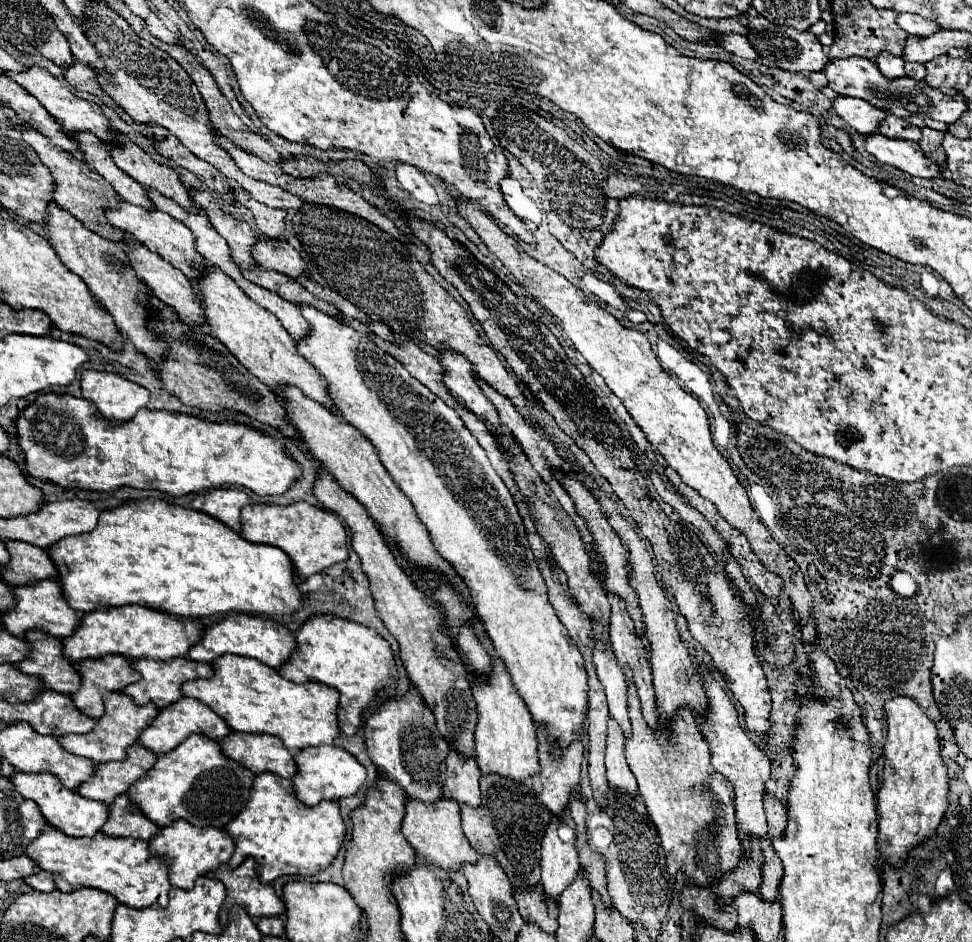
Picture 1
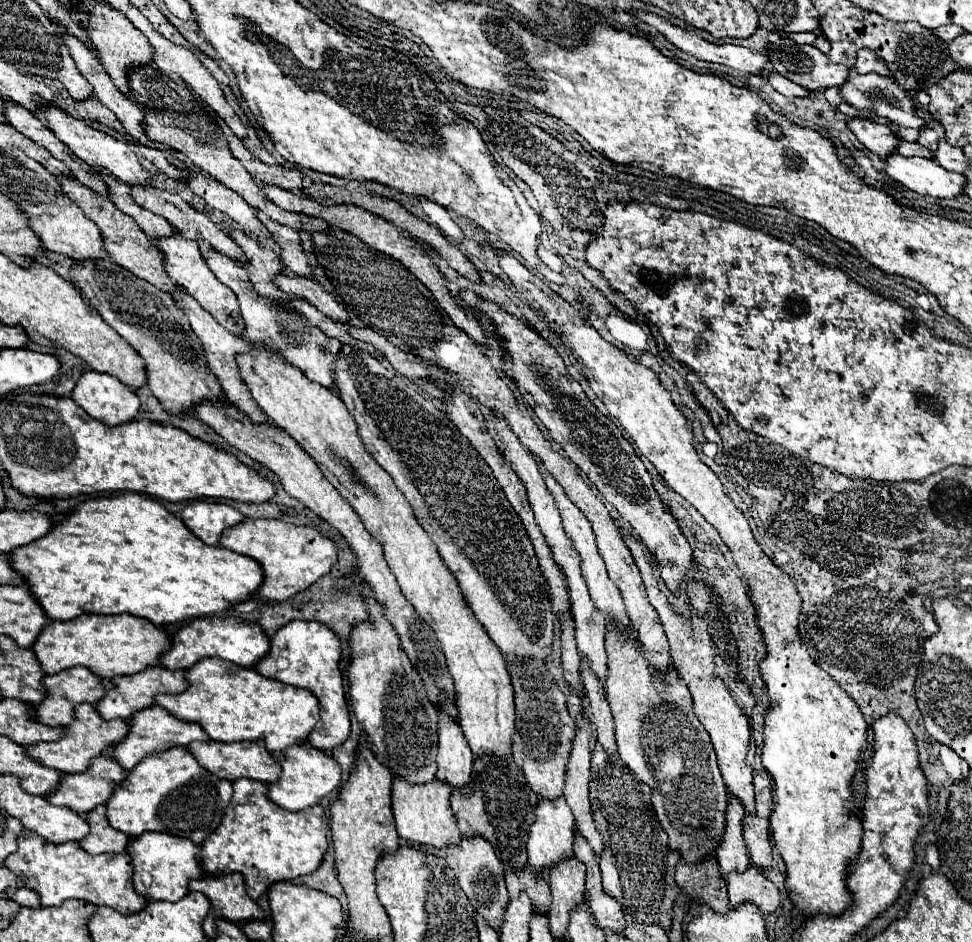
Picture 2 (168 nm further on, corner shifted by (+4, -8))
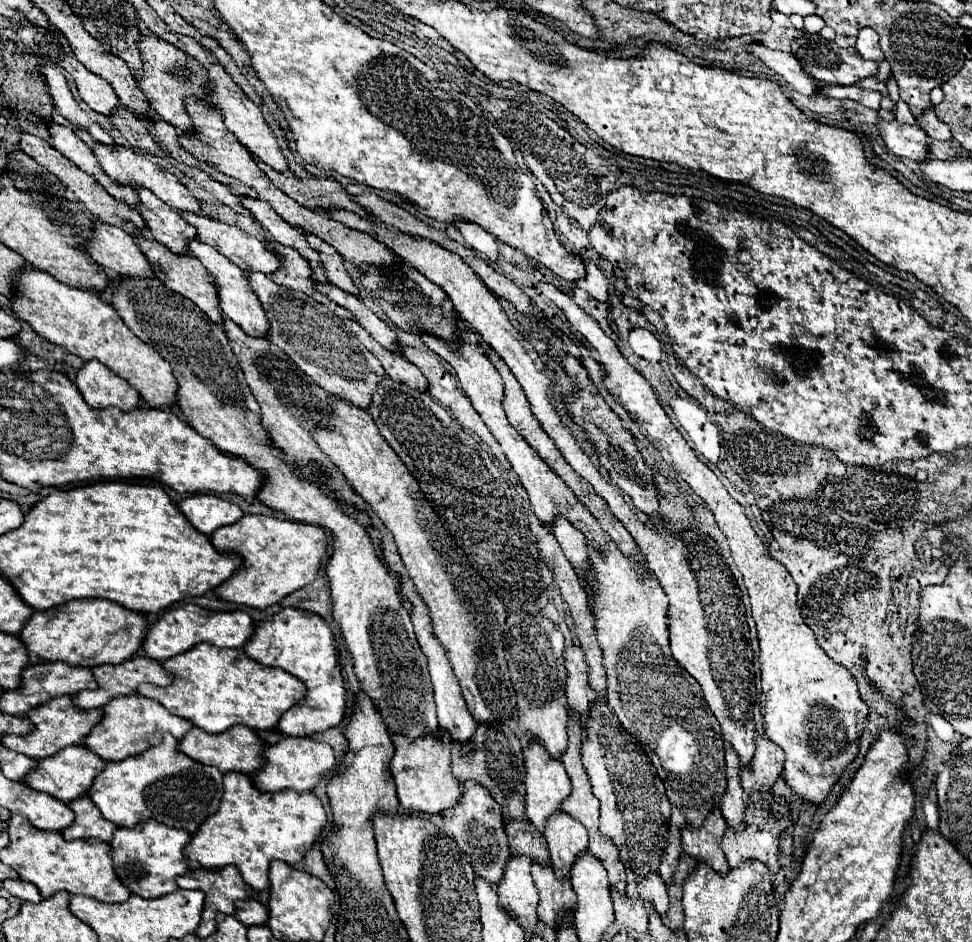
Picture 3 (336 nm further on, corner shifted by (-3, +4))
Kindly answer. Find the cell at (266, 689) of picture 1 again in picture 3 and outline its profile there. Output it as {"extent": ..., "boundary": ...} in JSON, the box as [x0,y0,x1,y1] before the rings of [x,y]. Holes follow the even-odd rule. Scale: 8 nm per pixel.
{"extent":[137,643,305,733],"boundary":[[[199,643],[191,651],[163,661],[163,667],[175,675],[175,681],[169,687],[141,683],[137,693],[159,701],[169,713],[189,719],[209,733],[223,733],[237,723],[253,731],[271,731],[281,715],[305,697],[305,685],[297,677],[253,661],[243,649],[219,649],[211,643]]]}

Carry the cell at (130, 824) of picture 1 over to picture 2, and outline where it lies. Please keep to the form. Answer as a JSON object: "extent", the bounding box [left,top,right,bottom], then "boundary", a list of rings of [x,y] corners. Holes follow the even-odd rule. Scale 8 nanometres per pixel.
{"extent":[80,807,128,855],"boundary":[[[94,807],[92,811],[86,813],[86,823],[90,825],[88,835],[80,841],[80,847],[90,853],[90,855],[100,855],[100,853],[122,853],[128,845],[128,835],[112,829],[106,823],[106,807]]]}

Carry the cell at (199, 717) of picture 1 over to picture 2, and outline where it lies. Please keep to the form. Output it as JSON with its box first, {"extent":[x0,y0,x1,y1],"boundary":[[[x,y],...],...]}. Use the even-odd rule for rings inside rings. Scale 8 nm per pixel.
{"extent":[104,705,208,771],"boundary":[[[150,705],[142,711],[136,711],[130,717],[130,731],[128,731],[126,739],[122,739],[116,745],[110,745],[104,751],[104,755],[116,759],[122,769],[130,771],[132,767],[136,767],[140,763],[142,757],[146,757],[150,753],[166,751],[166,749],[172,749],[172,747],[188,747],[192,741],[206,741],[206,739],[208,739],[208,735],[204,735],[204,729],[200,729],[200,725],[178,721],[178,719],[174,719],[174,715],[170,715],[162,707]]]}

